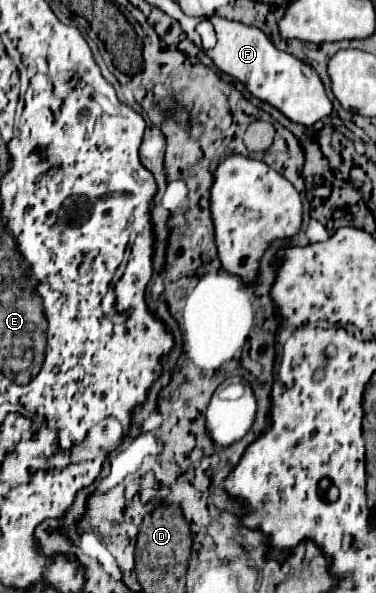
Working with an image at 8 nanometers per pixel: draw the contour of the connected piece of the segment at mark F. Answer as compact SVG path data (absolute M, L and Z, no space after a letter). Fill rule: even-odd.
M212 17L212 23L218 43L212 51L208 51L208 57L222 73L240 79L254 97L270 103L290 121L304 127L310 127L332 113L332 101L328 99L318 73L310 65L292 57L290 53L278 51L266 33L256 27L246 27L222 17Z

